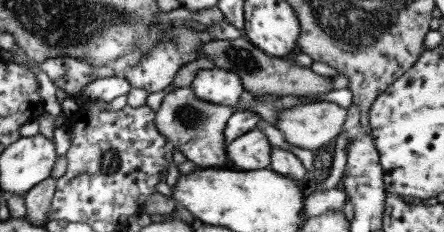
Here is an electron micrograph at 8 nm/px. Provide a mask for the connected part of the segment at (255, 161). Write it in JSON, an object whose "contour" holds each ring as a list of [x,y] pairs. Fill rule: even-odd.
{"contour":[[[252,127],[227,144],[226,155],[236,170],[254,171],[269,167],[272,145],[266,137],[262,131]]]}

